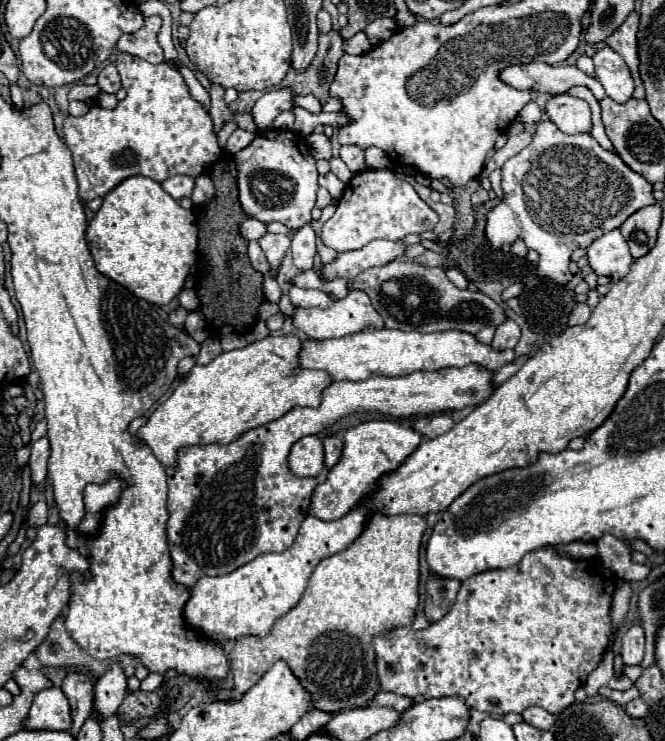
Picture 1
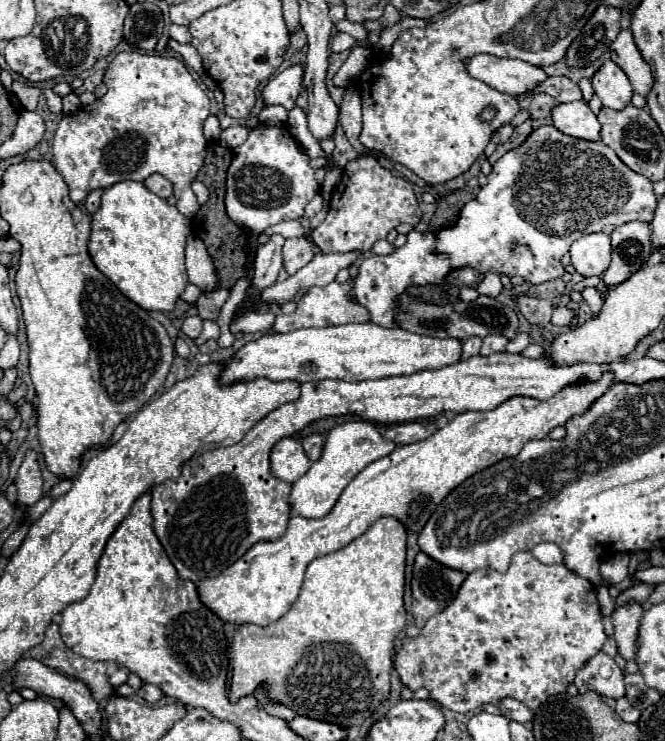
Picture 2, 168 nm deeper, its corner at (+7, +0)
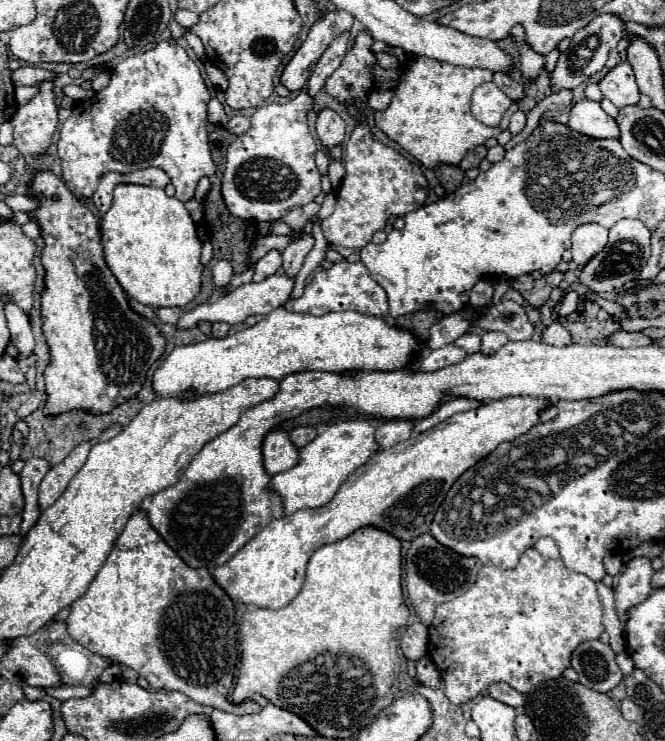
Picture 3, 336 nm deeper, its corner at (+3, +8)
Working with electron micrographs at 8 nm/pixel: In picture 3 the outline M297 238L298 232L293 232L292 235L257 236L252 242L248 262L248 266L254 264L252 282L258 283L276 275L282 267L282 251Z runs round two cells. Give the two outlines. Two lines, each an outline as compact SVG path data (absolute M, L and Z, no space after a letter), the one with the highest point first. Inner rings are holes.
M293 232L292 235L270 234L267 236L257 236L256 240L252 242L248 266L256 264L256 262L259 261L263 255L266 255L268 251L284 251L286 247L297 238L298 232Z
M277 250L268 251L254 264L252 282L258 283L271 277L271 275L276 275L280 267L282 267L282 252Z

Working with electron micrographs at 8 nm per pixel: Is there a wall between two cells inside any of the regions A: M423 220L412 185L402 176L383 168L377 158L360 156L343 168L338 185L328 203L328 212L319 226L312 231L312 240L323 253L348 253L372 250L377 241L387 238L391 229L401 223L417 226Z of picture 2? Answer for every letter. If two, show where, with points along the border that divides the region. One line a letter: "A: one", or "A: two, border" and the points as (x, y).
A: one

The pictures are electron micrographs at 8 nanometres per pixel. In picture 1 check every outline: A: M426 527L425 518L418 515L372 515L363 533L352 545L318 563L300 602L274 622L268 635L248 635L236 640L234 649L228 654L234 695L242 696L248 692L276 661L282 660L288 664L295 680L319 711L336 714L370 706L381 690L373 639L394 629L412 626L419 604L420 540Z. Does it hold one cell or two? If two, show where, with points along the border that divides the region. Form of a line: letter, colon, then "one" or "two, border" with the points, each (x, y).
A: one

